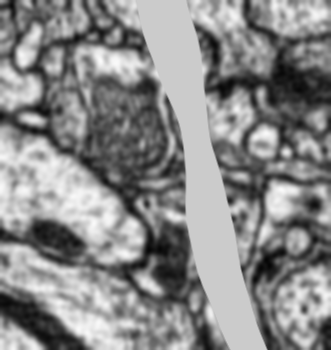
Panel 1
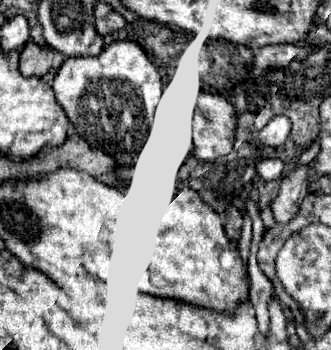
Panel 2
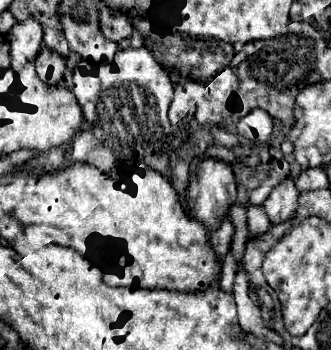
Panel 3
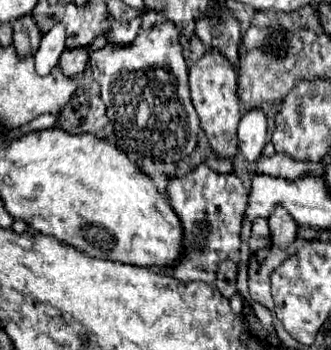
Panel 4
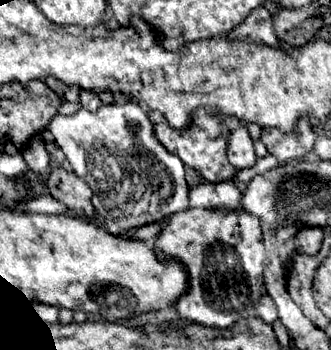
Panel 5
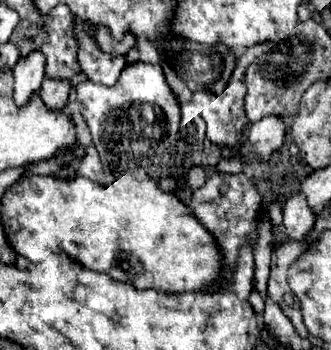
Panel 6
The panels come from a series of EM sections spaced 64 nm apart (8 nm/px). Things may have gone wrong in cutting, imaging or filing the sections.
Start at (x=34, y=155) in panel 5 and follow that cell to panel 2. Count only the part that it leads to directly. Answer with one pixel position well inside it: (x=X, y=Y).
(x=34, y=62)

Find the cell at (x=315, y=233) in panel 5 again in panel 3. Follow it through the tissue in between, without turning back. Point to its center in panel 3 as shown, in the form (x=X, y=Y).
(x=282, y=204)

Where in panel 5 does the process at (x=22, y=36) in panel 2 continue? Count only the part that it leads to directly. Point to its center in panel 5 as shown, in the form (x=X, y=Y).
(x=11, y=163)

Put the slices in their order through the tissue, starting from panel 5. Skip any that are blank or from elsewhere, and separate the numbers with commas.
5, 1, 4, 6, 3, 2

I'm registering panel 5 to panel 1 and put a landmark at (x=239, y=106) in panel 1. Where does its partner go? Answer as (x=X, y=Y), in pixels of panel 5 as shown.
(x=198, y=121)

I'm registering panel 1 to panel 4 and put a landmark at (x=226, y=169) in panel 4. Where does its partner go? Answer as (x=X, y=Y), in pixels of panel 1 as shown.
(x=234, y=173)

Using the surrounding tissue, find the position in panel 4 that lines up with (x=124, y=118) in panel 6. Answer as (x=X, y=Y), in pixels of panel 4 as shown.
(x=136, y=75)

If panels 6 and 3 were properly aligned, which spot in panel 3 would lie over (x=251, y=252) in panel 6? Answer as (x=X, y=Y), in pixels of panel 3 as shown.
(x=228, y=248)

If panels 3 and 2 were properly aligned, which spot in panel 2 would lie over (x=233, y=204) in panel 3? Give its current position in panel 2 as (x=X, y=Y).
(x=247, y=207)

